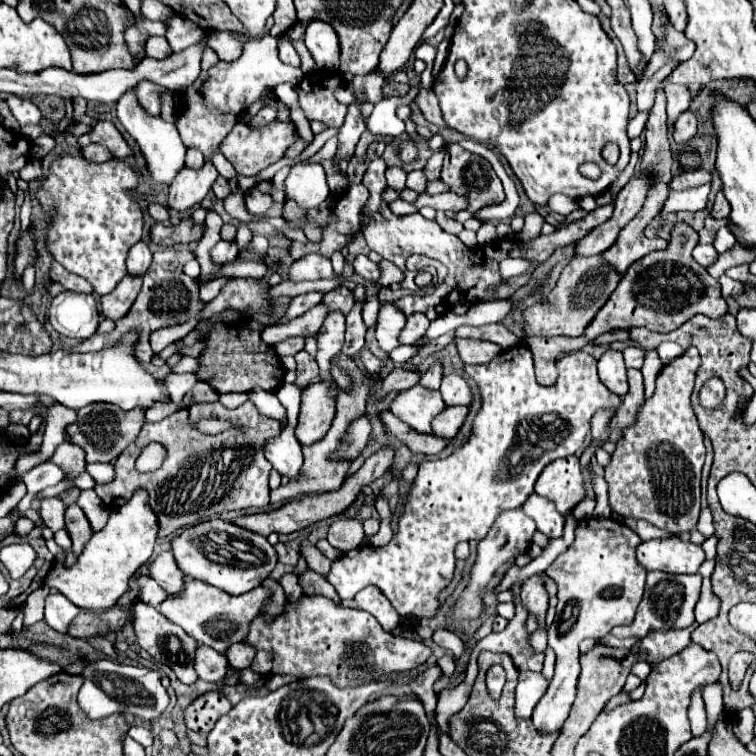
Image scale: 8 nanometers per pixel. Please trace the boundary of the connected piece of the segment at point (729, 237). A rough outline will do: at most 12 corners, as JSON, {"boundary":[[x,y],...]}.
{"boundary":[[720,228],[714,240],[716,252],[720,248],[734,248],[736,238],[730,228]]}

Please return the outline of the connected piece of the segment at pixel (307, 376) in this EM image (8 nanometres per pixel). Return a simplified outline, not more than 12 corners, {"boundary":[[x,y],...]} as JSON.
{"boundary":[[298,352],[298,386],[318,376],[318,364],[308,352]]}

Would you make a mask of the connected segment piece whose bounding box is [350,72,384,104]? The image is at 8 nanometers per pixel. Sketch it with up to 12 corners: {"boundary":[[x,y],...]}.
{"boundary":[[376,72],[354,78],[352,90],[364,90],[372,104],[382,100],[384,78]]}

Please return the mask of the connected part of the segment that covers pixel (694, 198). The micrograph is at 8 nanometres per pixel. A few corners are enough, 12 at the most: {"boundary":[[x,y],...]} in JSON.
{"boundary":[[710,184],[670,192],[662,212],[704,210]]}

